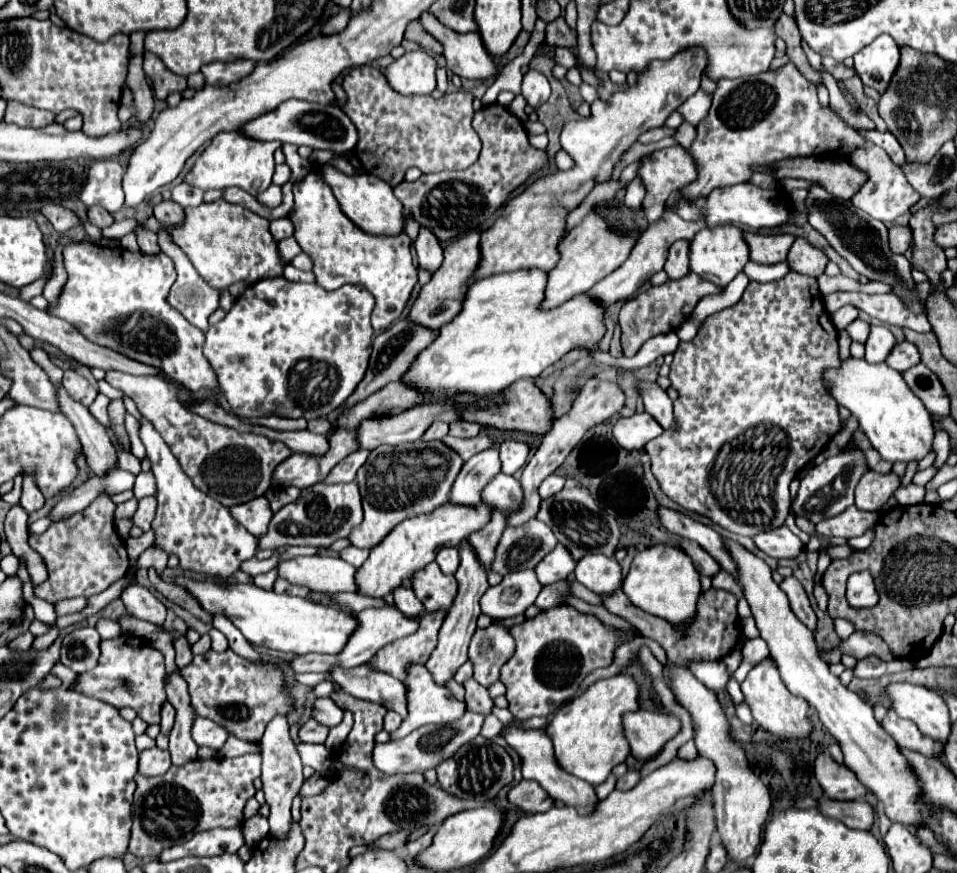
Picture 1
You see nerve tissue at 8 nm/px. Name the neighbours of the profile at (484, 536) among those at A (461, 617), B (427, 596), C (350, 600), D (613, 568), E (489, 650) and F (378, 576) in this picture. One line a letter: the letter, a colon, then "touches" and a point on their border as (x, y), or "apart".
A: touches (477, 554)
B: apart
C: apart
D: apart
E: apart
F: touches (483, 525)

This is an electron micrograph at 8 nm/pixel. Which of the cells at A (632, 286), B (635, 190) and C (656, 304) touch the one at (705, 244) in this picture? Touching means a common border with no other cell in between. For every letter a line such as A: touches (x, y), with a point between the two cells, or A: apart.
A: touches (697, 232)
B: apart
C: touches (706, 279)

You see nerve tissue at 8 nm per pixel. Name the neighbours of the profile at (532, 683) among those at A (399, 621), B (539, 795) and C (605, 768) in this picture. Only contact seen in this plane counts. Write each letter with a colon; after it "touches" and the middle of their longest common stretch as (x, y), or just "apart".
A: apart
B: apart
C: touches (557, 709)

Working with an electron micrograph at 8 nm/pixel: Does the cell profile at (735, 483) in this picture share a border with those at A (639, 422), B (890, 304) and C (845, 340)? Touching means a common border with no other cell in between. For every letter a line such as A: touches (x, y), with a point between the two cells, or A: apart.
A: touches (651, 439)
B: touches (824, 306)
C: touches (838, 345)

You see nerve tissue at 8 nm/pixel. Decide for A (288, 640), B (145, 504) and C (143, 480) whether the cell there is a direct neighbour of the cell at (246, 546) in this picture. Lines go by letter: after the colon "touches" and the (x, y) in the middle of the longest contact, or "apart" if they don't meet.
A: touches (216, 580)
B: touches (155, 512)
C: touches (155, 481)

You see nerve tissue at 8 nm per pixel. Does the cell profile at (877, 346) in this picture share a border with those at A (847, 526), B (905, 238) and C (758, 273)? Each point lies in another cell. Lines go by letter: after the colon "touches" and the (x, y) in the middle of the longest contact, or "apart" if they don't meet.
A: apart
B: apart
C: apart

